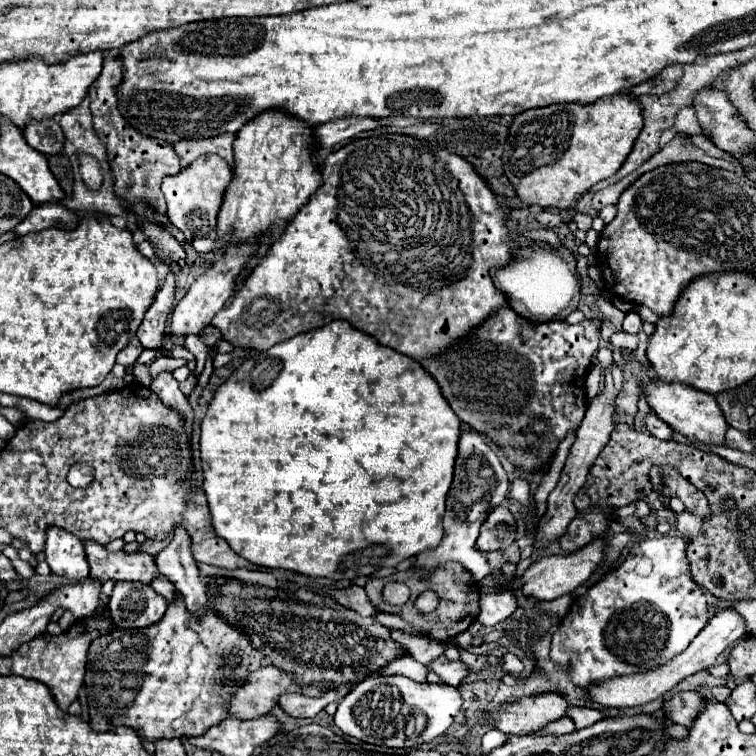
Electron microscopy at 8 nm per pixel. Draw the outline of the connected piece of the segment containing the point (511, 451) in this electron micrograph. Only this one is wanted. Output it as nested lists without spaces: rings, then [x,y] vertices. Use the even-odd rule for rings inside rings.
[[[500,306],[476,330],[466,334],[466,338],[438,356],[420,360],[420,366],[438,382],[442,396],[462,424],[496,442],[496,446],[516,468],[522,472],[534,472],[550,464],[558,444],[568,432],[574,432],[580,426],[586,414],[588,398],[584,380],[590,370],[592,356],[600,346],[600,326],[600,318],[584,318],[572,326],[560,320],[544,322],[544,326],[528,326],[528,322],[520,322],[508,306]],[[534,418],[544,420],[548,428],[540,434],[534,432]]]

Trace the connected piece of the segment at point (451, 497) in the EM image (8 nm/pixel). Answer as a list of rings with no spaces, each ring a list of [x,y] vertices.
[[[460,432],[458,438],[458,456],[454,464],[454,480],[446,498],[446,514],[444,514],[444,538],[438,548],[426,550],[416,556],[416,566],[432,568],[444,562],[460,562],[468,572],[472,572],[474,580],[484,578],[490,572],[488,560],[476,548],[476,538],[482,522],[492,512],[492,508],[500,506],[510,490],[510,480],[506,470],[502,468],[496,452],[486,444],[480,434]]]

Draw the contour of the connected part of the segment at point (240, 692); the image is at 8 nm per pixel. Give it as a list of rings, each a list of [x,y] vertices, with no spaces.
[[[264,666],[252,672],[246,682],[232,694],[226,710],[230,718],[252,720],[266,716],[274,706],[278,706],[278,696],[284,692],[300,692],[318,698],[316,690],[300,690],[284,672],[274,666]]]

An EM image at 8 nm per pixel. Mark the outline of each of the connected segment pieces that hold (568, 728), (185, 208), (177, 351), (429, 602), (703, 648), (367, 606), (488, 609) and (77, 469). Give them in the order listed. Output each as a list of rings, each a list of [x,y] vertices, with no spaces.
[[[562,718],[562,720],[556,720],[552,724],[548,724],[544,730],[536,732],[534,736],[544,736],[544,734],[552,734],[552,736],[562,736],[562,734],[568,734],[568,732],[574,732],[574,722],[570,718]]]
[[[206,154],[204,158],[198,158],[192,166],[184,168],[180,174],[168,176],[162,182],[162,194],[168,202],[168,218],[184,234],[186,242],[190,242],[196,252],[218,252],[226,244],[226,238],[222,240],[216,232],[216,218],[230,180],[230,166],[220,156]]]
[[[164,338],[164,348],[168,350],[168,354],[170,354],[170,357],[184,358],[187,361],[195,360],[195,356],[184,346],[174,346],[174,344],[172,344],[172,342],[168,342],[166,338]]]
[[[424,592],[416,600],[416,608],[420,612],[432,612],[432,610],[436,610],[436,606],[438,606],[438,596],[434,592]]]
[[[724,608],[700,630],[700,634],[692,640],[692,644],[682,654],[672,658],[670,662],[666,662],[654,670],[648,670],[644,674],[624,674],[618,678],[608,678],[604,682],[596,682],[586,688],[586,694],[592,702],[596,702],[604,708],[634,708],[634,706],[648,704],[656,698],[662,698],[684,678],[710,668],[716,662],[716,658],[726,650],[726,646],[732,646],[742,636],[744,636],[744,618],[740,618],[740,614],[736,614],[730,608]]]
[[[350,586],[350,588],[346,588],[346,590],[326,590],[326,592],[328,592],[328,594],[334,594],[334,598],[336,598],[340,604],[344,604],[344,606],[348,606],[350,610],[358,612],[360,616],[374,616],[374,614],[380,612],[380,608],[374,606],[374,604],[368,600],[368,596],[366,596],[366,592],[364,592],[362,586]]]
[[[500,590],[500,592],[492,592],[492,594],[484,594],[480,596],[480,614],[478,614],[478,622],[482,626],[496,626],[500,622],[504,622],[506,618],[510,618],[516,610],[516,598],[512,592],[508,590]]]
[[[74,464],[68,472],[68,482],[76,488],[84,488],[84,486],[92,484],[92,480],[94,480],[92,476],[94,476],[94,472],[88,464]]]

